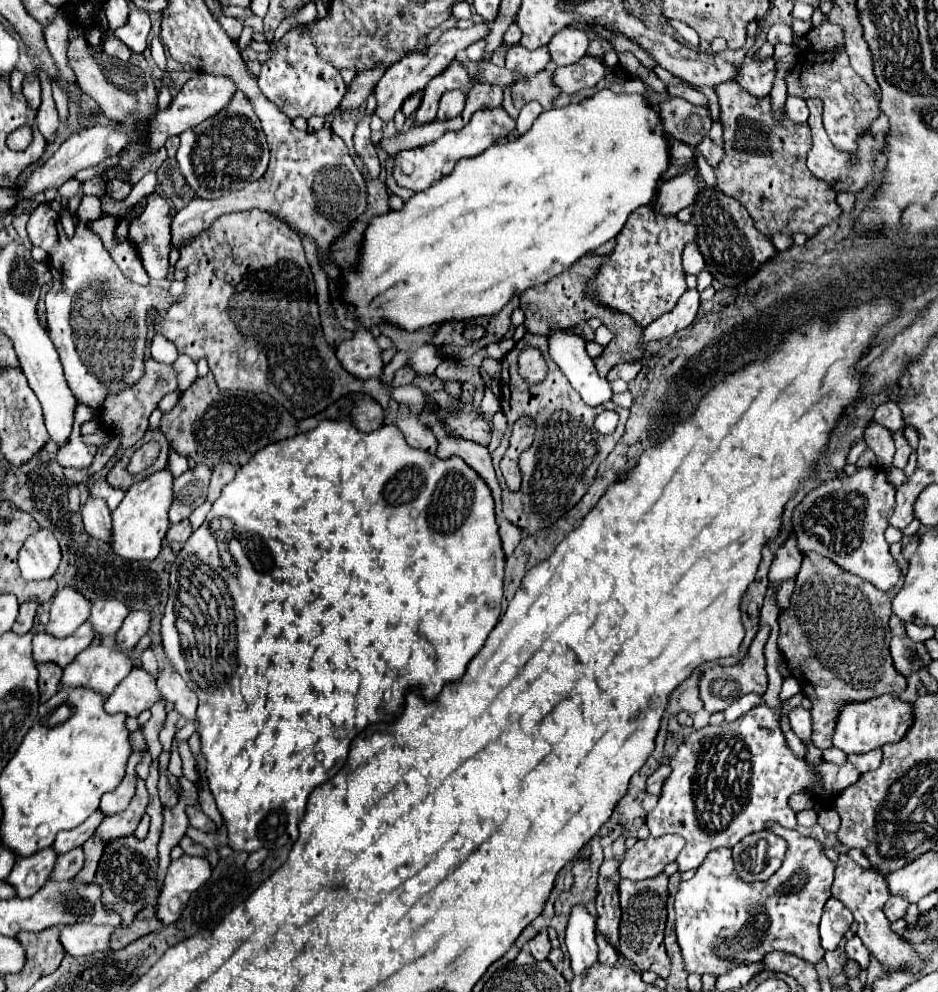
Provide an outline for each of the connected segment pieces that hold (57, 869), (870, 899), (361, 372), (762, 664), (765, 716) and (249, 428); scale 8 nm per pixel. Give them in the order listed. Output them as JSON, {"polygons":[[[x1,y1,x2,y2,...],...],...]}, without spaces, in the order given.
{"polygons":[[[74,848,56,858,54,870,48,880,60,880,60,882,70,880,72,876,78,874,78,870,82,870,82,866,84,866,84,852,82,852,82,848]],[[840,852,840,858,836,862,834,872,834,884,832,884,832,896,840,900,854,916,858,924,858,936,864,942,864,946,884,964,886,970,890,968,910,968,914,974,922,970,922,956,916,954,908,940,900,940,896,932,890,930,890,922,882,912,882,906,890,898,888,886,882,874,874,870,864,870,858,864,854,864,852,858,848,858,846,852]],[[358,326,352,340,342,342,338,346,336,356,342,368,358,380,370,380,382,376,384,364,380,360,380,348,374,336,362,326]],[[760,624,750,648,748,648,748,654,746,658,742,658,742,662,734,664,734,666,714,666,714,668,708,668,702,676,700,676,700,700,704,702,704,710,708,710,710,714,712,712,722,712,726,706,730,706,732,700,740,698,742,694,764,694,766,692,766,686,768,686,768,678,766,678,766,660,764,660,764,644,770,636,770,628,766,624]],[[756,706,754,710,750,710,734,722,722,722,720,726,704,726,700,730,690,732,678,746,678,752,670,758,672,772,662,786,662,794,658,798,656,808,646,814,646,826,650,830,650,836,678,834,686,840,686,848,676,858,678,872,698,868,712,850,722,846,732,848,744,836,758,830,768,830,774,824,794,830,796,814,786,804,790,794,800,794,808,792,808,788,814,788,812,796,826,806,832,804,832,800,842,790,846,790,852,782,856,782,862,776,850,762,840,766,826,761,822,761,822,764,810,764,806,760,796,758,788,748,784,734,780,732,778,718,780,714,770,710,768,706]],[[208,374,182,392,178,404,162,416,160,430,174,452,184,458,192,458,196,464,214,468,222,462,242,466,260,448,294,436,298,428,294,416,290,416,288,410,272,396,254,392,224,392,216,386,214,376]]]}

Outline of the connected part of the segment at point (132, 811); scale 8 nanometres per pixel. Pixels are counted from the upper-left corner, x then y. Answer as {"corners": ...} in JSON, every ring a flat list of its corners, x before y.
{"corners":[[138,778,136,780,136,794,134,794,132,802,128,804,128,808,120,814,114,814,114,816,108,816,106,820,102,820,98,830,94,832,94,836,102,838,104,842,112,842,114,838,134,834,146,806,148,806,148,792,146,792,144,780]]}

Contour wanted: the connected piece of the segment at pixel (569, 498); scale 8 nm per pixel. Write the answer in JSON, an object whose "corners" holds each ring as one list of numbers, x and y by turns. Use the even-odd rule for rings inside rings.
{"corners":[[530,332,520,342,516,342,512,352,508,352,502,358,500,386,502,386,502,414,506,416,506,422,508,422,506,430,512,430,512,424,522,416,532,416,536,424,534,442,526,452,522,452,518,462,522,472,520,490,510,492,502,476,498,476,502,486,502,516,508,522,514,522,518,528,522,528,526,534,536,534,538,530,544,530,548,526,548,520,562,518,562,514,572,510,586,494,588,486,596,478,598,466,608,458,608,454,622,438,624,424,628,420,628,410,618,408,612,402,606,406,588,408,578,398,578,392,572,390,566,376,556,368,554,360,550,358,548,336,530,334],[524,346,540,348,550,368,546,380,536,386,530,386,518,374,516,356,518,356,518,350,522,350],[604,410,612,410,620,416,620,422,612,434,600,434,598,430,594,430,594,418]]}

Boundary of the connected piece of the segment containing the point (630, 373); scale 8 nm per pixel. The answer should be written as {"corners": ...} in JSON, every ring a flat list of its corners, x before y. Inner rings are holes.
{"corners":[[636,360,636,362,618,364,618,366,614,366,614,368,608,372,608,382,616,380,616,378,622,378,622,380,630,382,630,380,634,380,634,378,636,378,636,374,640,372,640,368,642,368,642,364,640,364,638,360]]}

